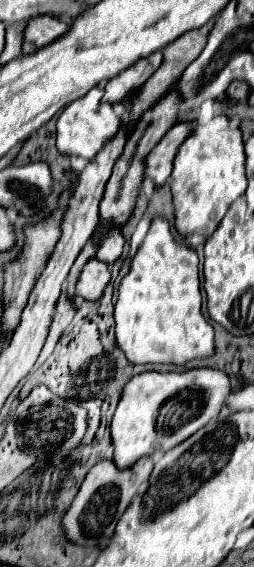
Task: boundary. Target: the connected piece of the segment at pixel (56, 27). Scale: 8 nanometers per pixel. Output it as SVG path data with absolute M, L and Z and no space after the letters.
M32 16L32 20L26 22L24 38L22 38L22 54L36 52L36 48L42 48L44 44L50 44L56 40L56 36L64 34L68 30L68 24L56 16Z

